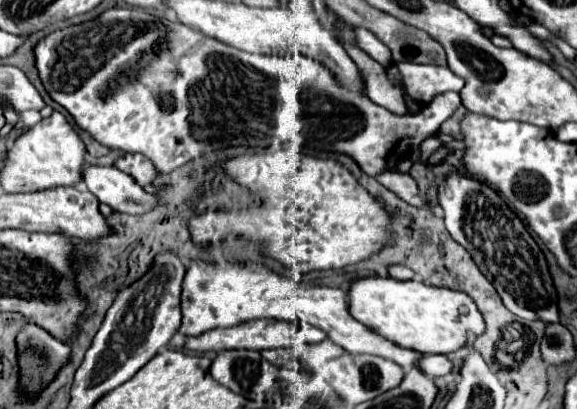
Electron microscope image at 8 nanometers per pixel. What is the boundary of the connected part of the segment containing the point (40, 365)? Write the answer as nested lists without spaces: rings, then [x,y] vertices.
[[[26,325],[18,333],[20,387],[26,393],[38,393],[50,383],[56,371],[68,361],[70,347],[38,325]]]

